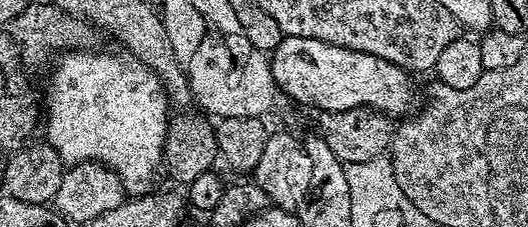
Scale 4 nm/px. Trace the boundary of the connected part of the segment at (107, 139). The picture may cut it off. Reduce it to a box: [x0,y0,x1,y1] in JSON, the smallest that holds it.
[44,53,168,197]

